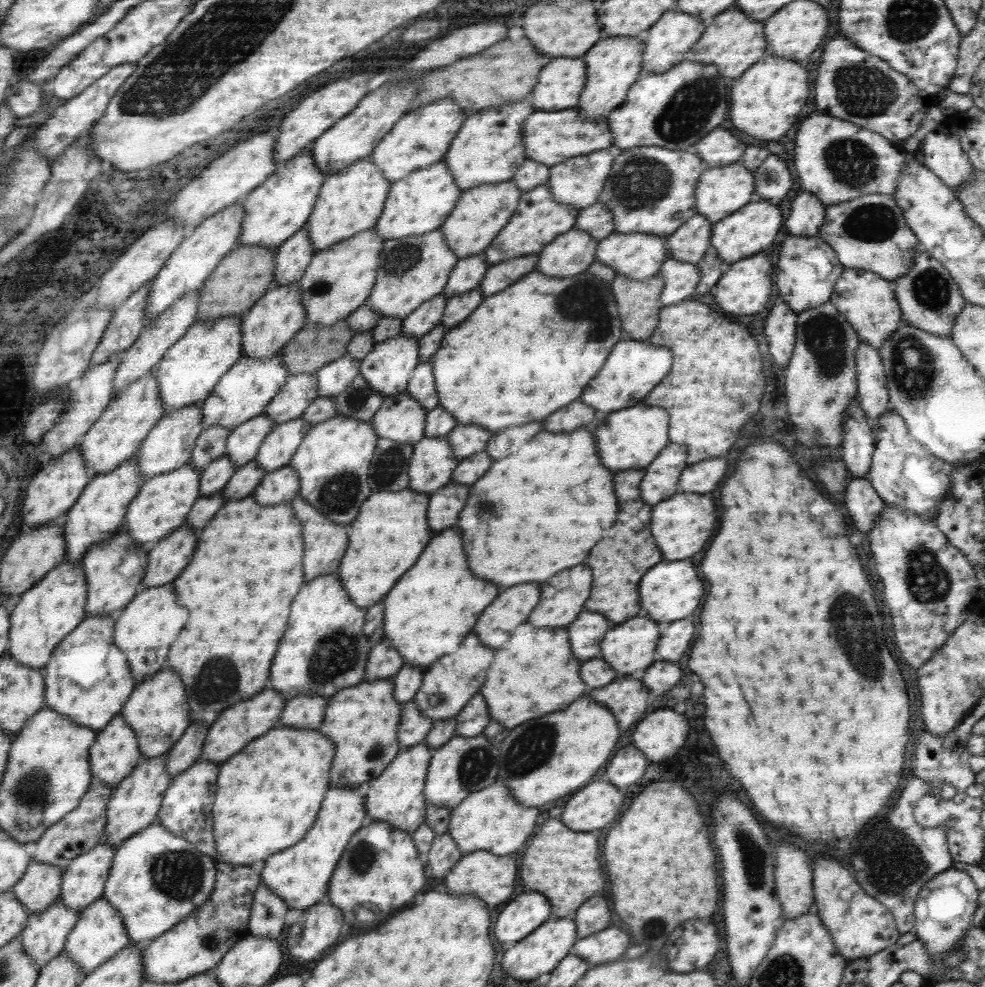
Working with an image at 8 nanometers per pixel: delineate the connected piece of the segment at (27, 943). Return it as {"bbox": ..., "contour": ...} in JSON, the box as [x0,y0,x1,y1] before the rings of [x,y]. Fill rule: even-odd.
{"bbox":[18,900,78,969],"contour":[[[60,900],[42,912],[29,915],[27,925],[18,937],[36,968],[42,969],[63,952],[68,933],[78,917],[78,912],[68,910]]]}

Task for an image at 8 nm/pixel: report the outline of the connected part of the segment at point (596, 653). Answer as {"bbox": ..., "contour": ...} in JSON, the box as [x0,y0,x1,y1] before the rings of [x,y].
{"bbox":[566,610,612,662],"contour":[[[582,610],[576,616],[576,620],[573,620],[566,627],[572,654],[580,662],[586,662],[586,660],[592,660],[592,658],[603,658],[602,639],[611,626],[612,624],[602,614]]]}

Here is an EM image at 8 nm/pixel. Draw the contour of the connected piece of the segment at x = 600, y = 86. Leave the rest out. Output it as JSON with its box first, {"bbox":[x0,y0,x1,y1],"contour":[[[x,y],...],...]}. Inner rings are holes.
{"bbox":[576,35,644,120],"contour":[[[644,35],[603,37],[586,51],[583,56],[586,64],[586,83],[580,94],[580,103],[576,106],[586,120],[607,118],[614,108],[618,108],[626,100],[629,88],[640,78],[642,51]]]}

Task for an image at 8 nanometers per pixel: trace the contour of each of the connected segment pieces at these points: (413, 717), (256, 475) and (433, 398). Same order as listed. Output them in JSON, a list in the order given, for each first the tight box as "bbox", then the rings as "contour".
[{"bbox":[397,700,432,749],"contour":[[[410,700],[402,706],[400,724],[398,725],[397,738],[401,749],[406,749],[425,743],[426,735],[432,727],[432,718],[424,716],[416,702]]]},{"bbox":[224,460,264,501],"contour":[[[250,460],[235,470],[230,480],[224,485],[224,501],[242,500],[250,495],[260,484],[264,476],[264,470],[256,464],[256,460]]]},{"bbox":[407,359,439,412],"contour":[[[430,359],[416,365],[408,381],[407,390],[410,398],[414,398],[424,411],[428,412],[439,406]]]}]

